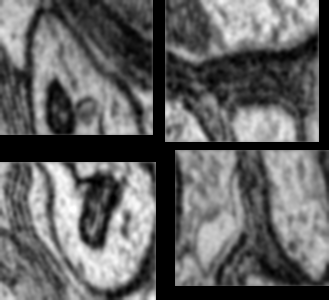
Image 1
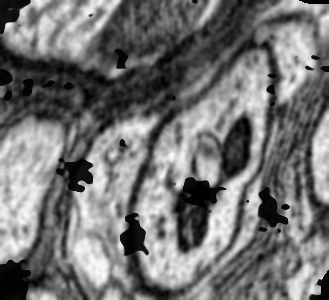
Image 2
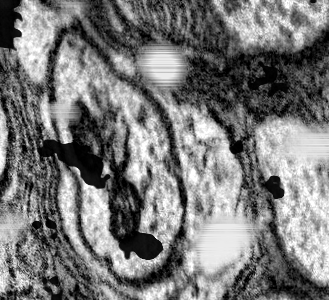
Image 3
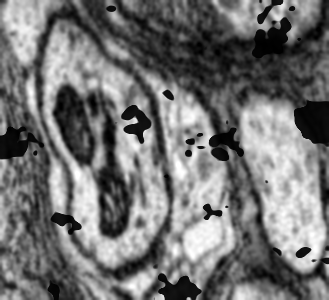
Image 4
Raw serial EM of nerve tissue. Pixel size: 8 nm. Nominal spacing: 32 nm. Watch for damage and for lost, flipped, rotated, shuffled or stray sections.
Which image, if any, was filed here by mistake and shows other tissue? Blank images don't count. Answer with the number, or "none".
none

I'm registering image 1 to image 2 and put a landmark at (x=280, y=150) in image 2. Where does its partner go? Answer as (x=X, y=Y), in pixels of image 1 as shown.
(x=15, y=113)

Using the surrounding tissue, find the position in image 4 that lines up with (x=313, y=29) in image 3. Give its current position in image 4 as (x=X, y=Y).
(x=303, y=27)

